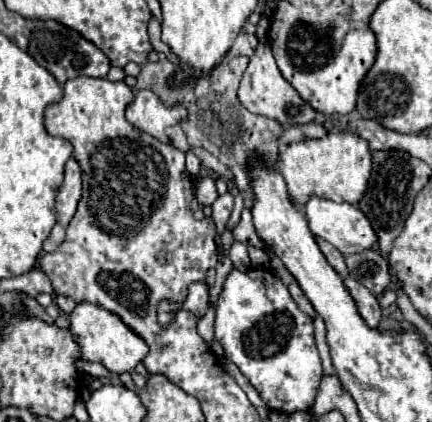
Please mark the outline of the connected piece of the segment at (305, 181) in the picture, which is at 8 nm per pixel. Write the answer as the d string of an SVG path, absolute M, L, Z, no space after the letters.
M329 132L319 140L291 144L283 154L279 154L277 170L285 178L293 202L307 202L307 198L315 194L333 202L357 204L369 184L371 150L367 140L353 132Z

